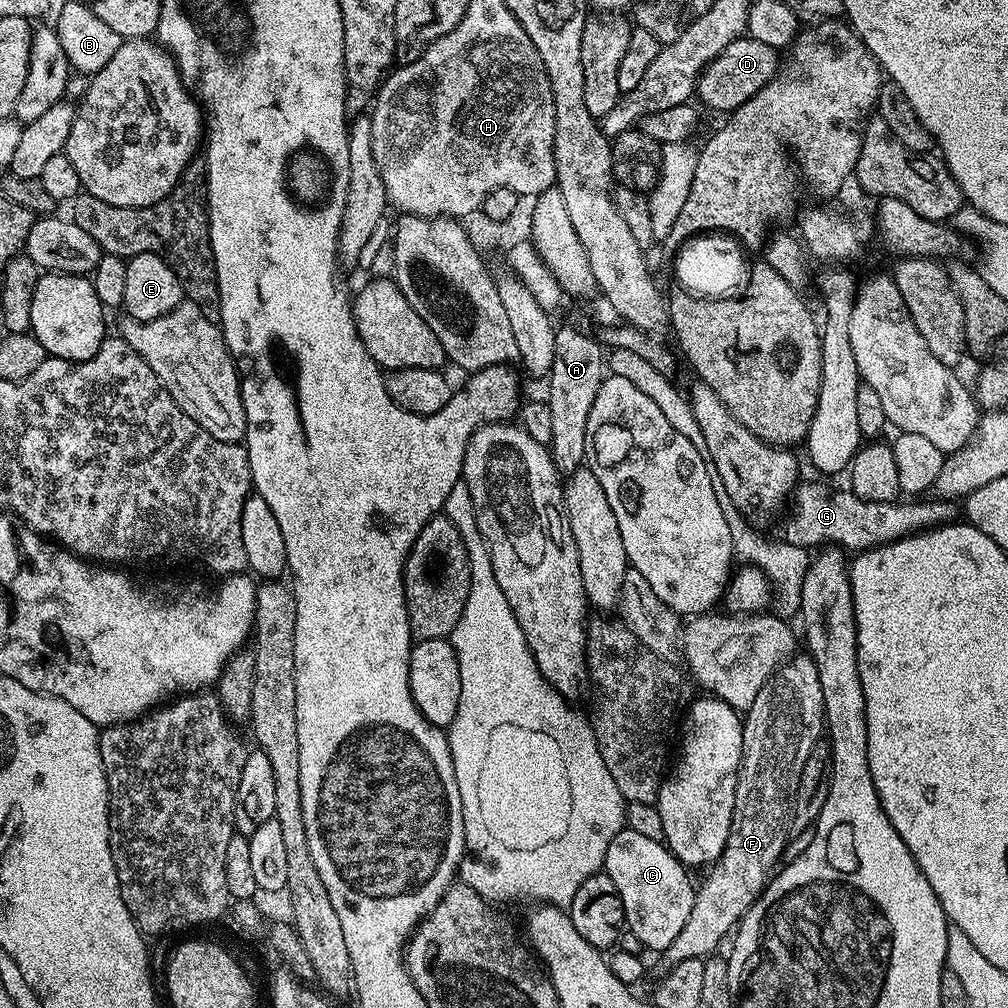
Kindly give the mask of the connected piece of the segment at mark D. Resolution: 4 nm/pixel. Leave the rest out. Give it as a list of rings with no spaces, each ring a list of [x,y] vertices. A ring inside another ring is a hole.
[[[741,38],[730,42],[722,54],[718,54],[704,67],[700,77],[696,79],[695,95],[700,96],[699,103],[705,109],[713,108],[716,112],[731,114],[735,108],[742,106],[758,90],[765,88],[767,84],[778,75],[782,60],[778,57],[777,49],[766,46],[766,42],[758,42],[751,38]]]

